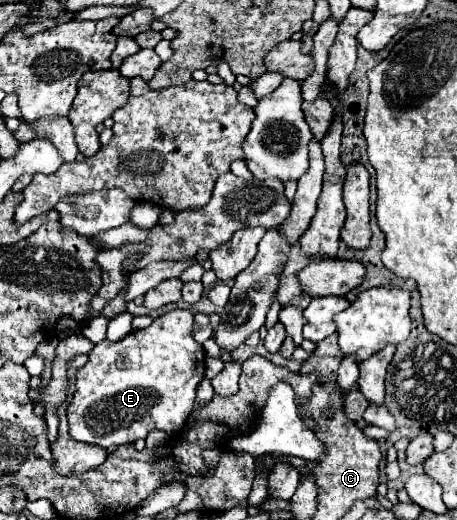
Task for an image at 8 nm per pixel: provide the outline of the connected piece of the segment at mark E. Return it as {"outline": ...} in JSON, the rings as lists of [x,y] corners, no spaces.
{"outline":[[[174,309],[152,321],[150,327],[130,331],[120,341],[100,341],[88,353],[90,361],[76,375],[76,393],[68,405],[70,435],[76,441],[94,443],[104,449],[110,445],[126,445],[136,439],[144,439],[150,431],[160,429],[166,433],[178,433],[190,411],[194,409],[196,387],[204,379],[204,347],[194,339],[194,315],[186,309]]]}

